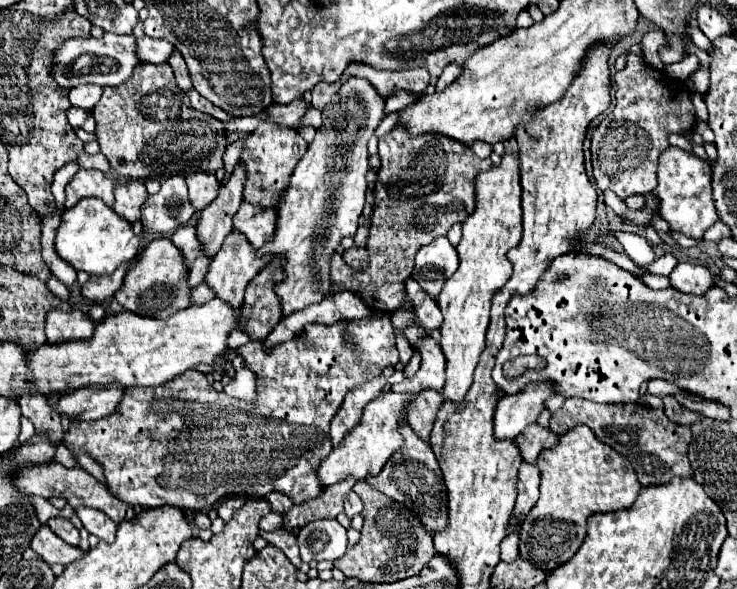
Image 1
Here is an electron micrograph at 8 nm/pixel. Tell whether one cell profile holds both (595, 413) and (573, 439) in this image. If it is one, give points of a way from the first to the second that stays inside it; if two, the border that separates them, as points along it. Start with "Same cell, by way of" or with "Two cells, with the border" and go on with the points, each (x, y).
Two cells, with the border (559, 437), (576, 426), (588, 426), (600, 442), (610, 446), (620, 456), (630, 461), (640, 484)

